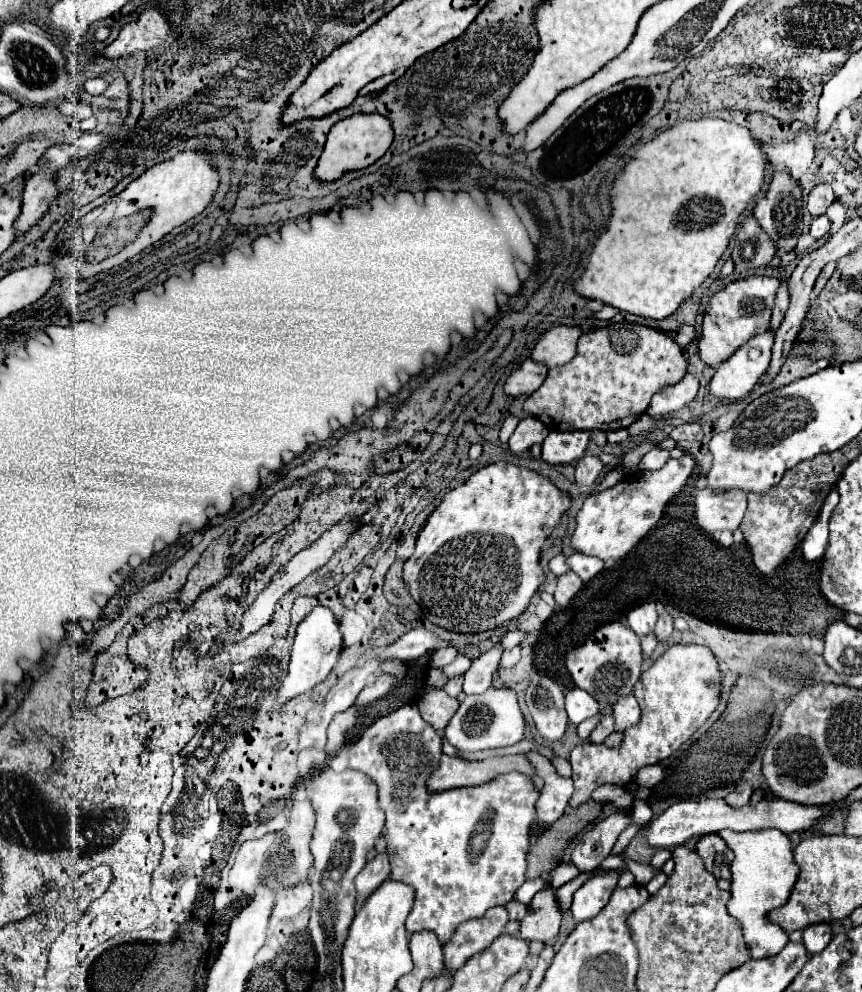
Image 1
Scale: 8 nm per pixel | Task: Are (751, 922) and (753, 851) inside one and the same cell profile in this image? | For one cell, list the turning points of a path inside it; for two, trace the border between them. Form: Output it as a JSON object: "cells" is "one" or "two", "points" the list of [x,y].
{"cells":"one","points":[[748,916]]}

